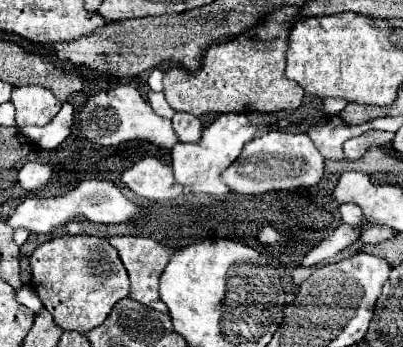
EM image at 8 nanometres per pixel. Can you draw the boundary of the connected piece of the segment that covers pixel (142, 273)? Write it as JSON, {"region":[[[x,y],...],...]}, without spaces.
{"region":[[[111,237],[109,243],[119,251],[119,257],[129,273],[129,279],[131,279],[131,293],[129,297],[147,305],[147,307],[153,307],[161,313],[167,313],[167,307],[165,303],[159,299],[159,275],[163,273],[169,257],[173,255],[173,249],[171,247],[165,247],[153,239],[147,239],[147,237]]]}

